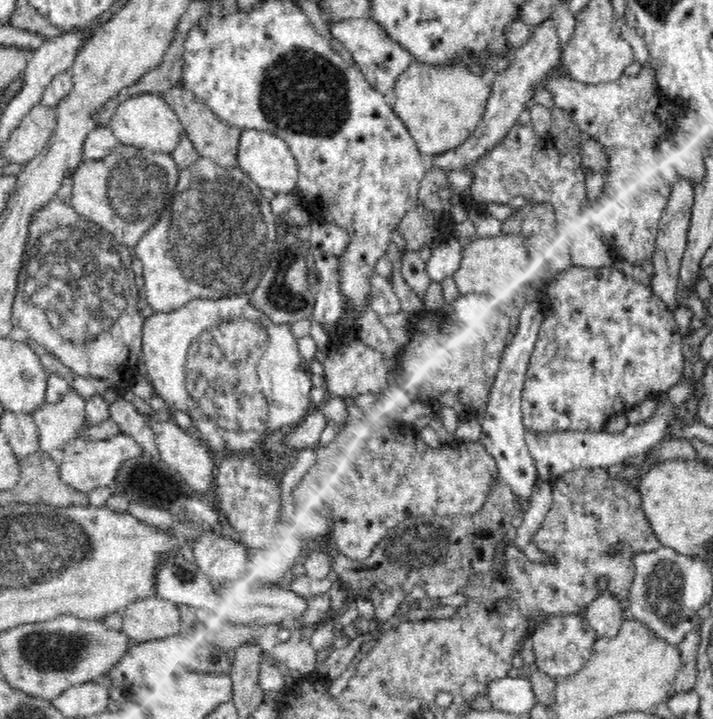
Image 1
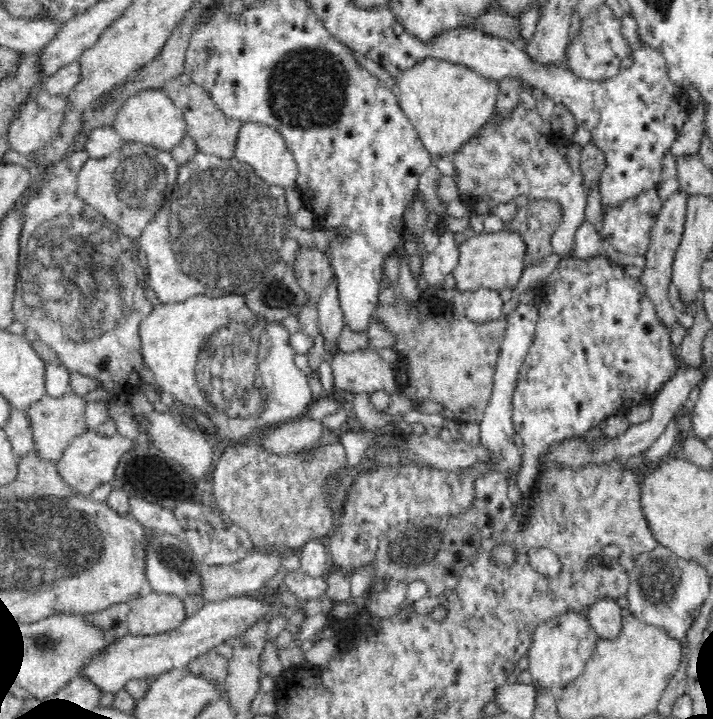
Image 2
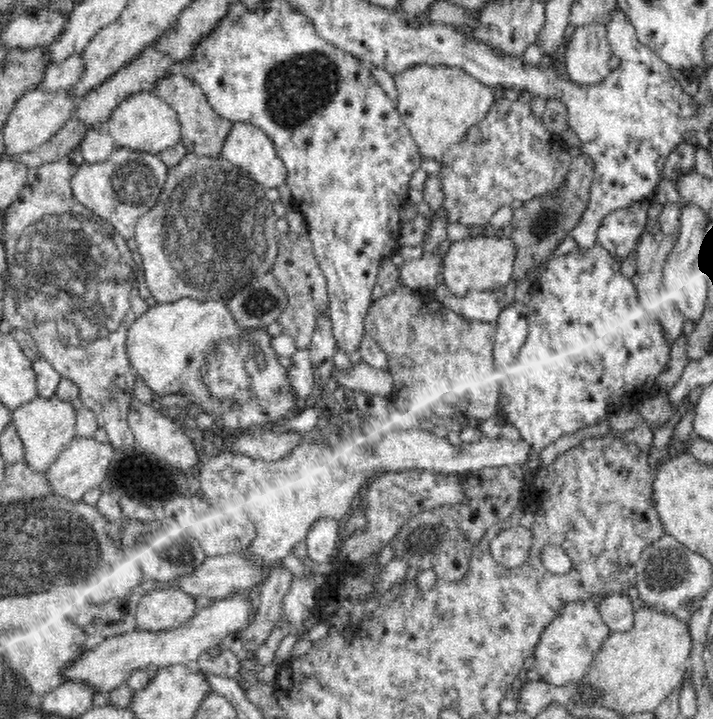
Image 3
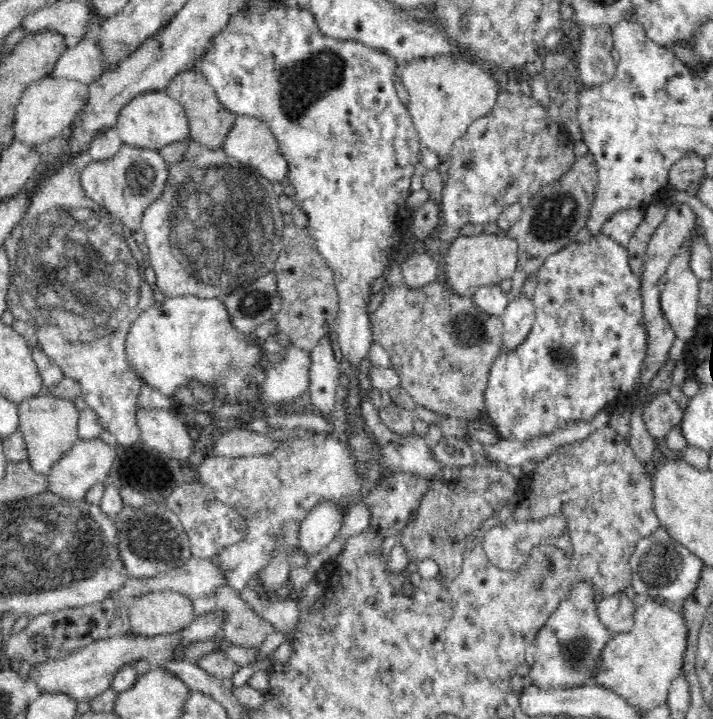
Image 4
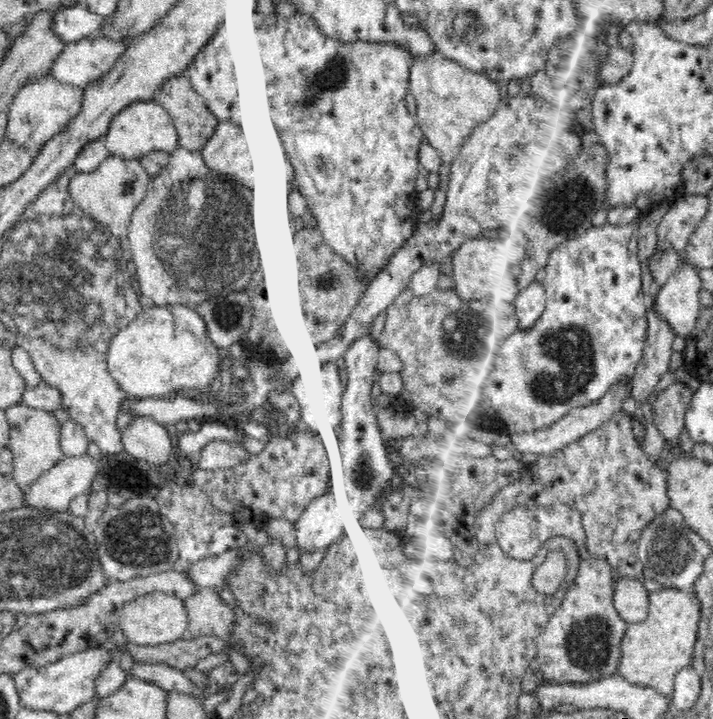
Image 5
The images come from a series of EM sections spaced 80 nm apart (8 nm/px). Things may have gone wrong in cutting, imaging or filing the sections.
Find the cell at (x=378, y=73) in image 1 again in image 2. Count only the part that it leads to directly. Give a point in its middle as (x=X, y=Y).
(x=635, y=117)

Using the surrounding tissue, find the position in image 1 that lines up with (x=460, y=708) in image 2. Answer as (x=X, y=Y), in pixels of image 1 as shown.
(x=464, y=704)

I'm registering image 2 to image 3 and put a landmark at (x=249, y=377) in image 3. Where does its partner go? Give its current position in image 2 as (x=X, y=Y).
(x=256, y=374)

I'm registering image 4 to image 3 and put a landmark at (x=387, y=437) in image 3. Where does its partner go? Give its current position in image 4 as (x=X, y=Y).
(x=382, y=443)

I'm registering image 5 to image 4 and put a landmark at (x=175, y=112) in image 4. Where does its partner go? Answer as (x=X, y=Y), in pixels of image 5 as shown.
(x=162, y=121)

